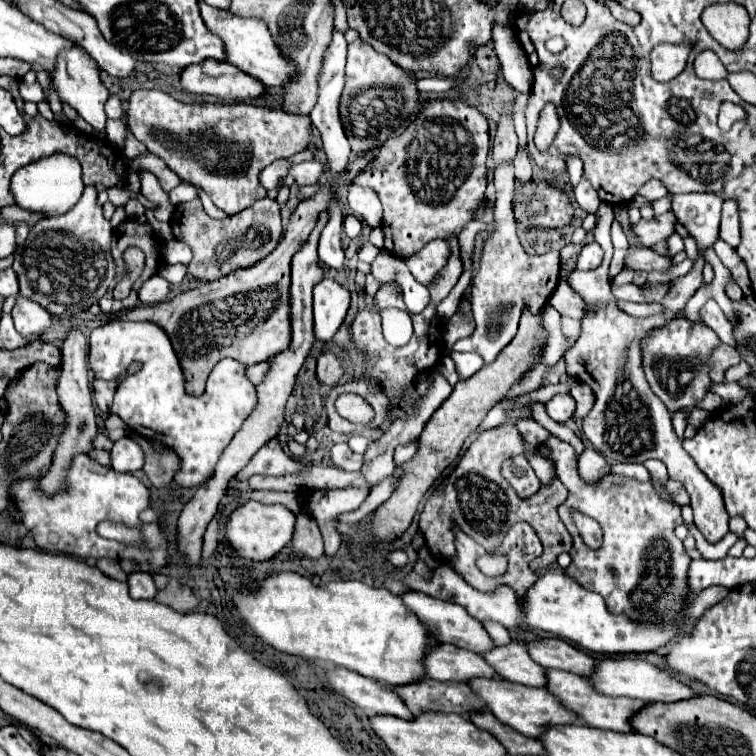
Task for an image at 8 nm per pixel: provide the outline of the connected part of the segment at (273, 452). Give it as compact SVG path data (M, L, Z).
M272 438L268 444L264 444L251 461L237 474L239 481L247 481L254 474L264 474L264 476L284 476L302 470L304 466L296 460L292 460L282 446L278 444L276 438Z

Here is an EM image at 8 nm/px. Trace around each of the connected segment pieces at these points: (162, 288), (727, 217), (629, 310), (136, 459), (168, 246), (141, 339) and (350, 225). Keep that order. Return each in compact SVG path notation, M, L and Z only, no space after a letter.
M154 274L138 290L138 300L142 304L158 304L158 302L164 302L168 298L168 292L170 292L170 284L162 276Z
M726 200L722 206L722 224L720 224L720 238L730 244L740 244L740 226L738 226L738 206L734 200Z
M616 300L616 306L630 316L650 316L652 312L658 312L658 304L634 304L626 300Z
M128 436L114 442L110 454L112 454L112 468L116 472L138 472L144 466L144 452L140 444Z
M170 240L164 244L164 260L166 264L190 264L192 250L180 240Z
M108 322L90 332L90 366L96 378L118 378L126 372L126 360L142 362L142 370L126 376L114 396L110 412L118 414L138 436L158 440L182 458L182 468L174 476L180 488L192 488L208 480L222 450L252 412L256 388L246 378L246 368L236 360L220 360L210 372L206 392L198 398L184 392L184 376L174 356L174 348L156 324L150 322Z
M348 214L348 216L344 218L344 234L346 234L348 238L356 238L356 236L360 234L360 230L362 230L362 224L360 224L360 220L358 220L356 216Z

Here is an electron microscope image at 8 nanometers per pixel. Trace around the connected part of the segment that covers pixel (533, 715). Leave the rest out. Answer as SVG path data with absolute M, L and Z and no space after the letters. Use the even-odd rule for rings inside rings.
M470 680L470 688L490 704L490 712L498 716L504 724L512 726L520 734L528 738L540 738L548 728L552 726L564 726L564 724L580 724L580 718L576 712L570 712L554 694L550 694L546 688L530 688L522 684L514 684L508 680Z

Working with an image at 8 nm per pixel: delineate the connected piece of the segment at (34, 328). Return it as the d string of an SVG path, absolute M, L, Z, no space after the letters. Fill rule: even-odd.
M22 296L16 300L12 308L12 320L14 328L22 336L44 334L52 326L52 316L40 304L34 304L32 300L26 300Z

